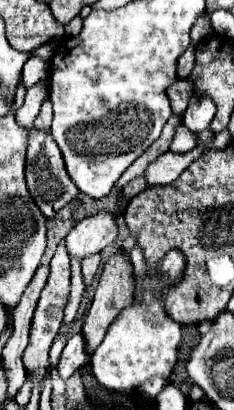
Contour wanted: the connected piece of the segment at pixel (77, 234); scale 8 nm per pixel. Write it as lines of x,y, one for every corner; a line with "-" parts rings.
98,212
90,218
80,220
66,236
66,250
72,258
86,258
102,252
116,240
118,226
108,212

